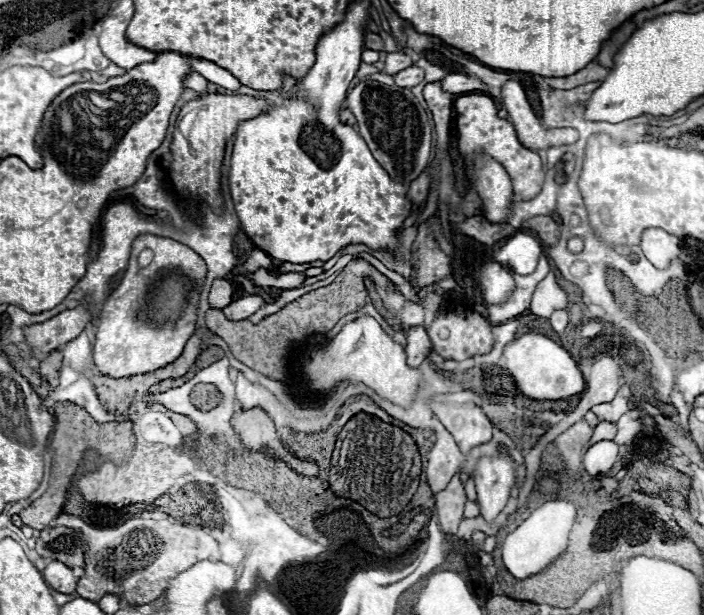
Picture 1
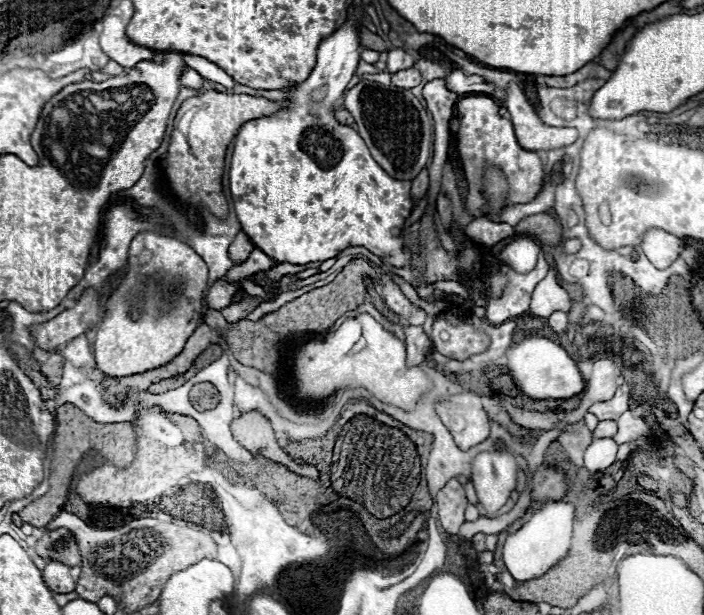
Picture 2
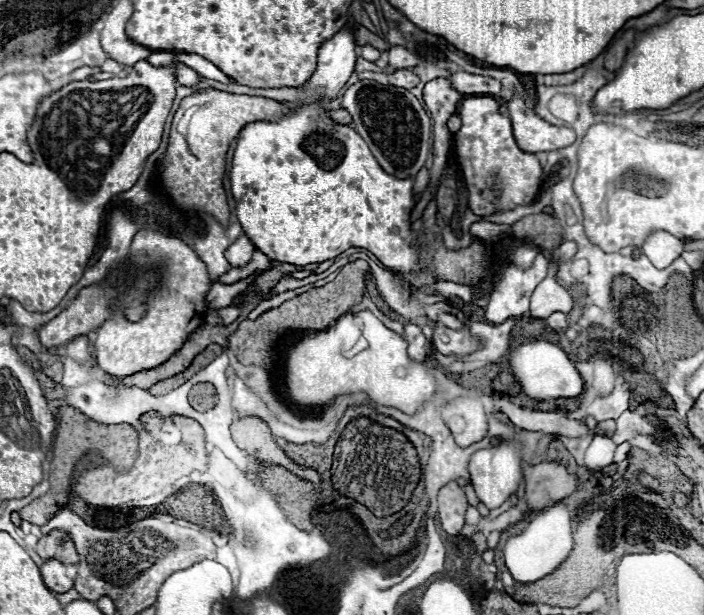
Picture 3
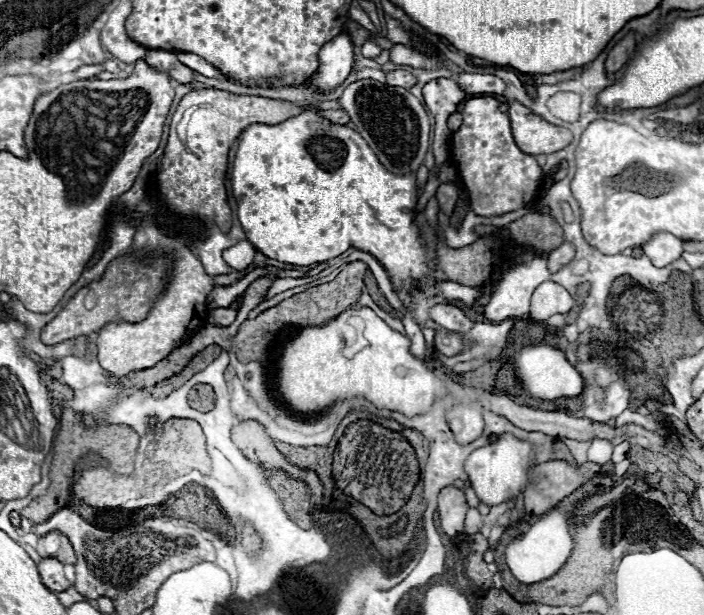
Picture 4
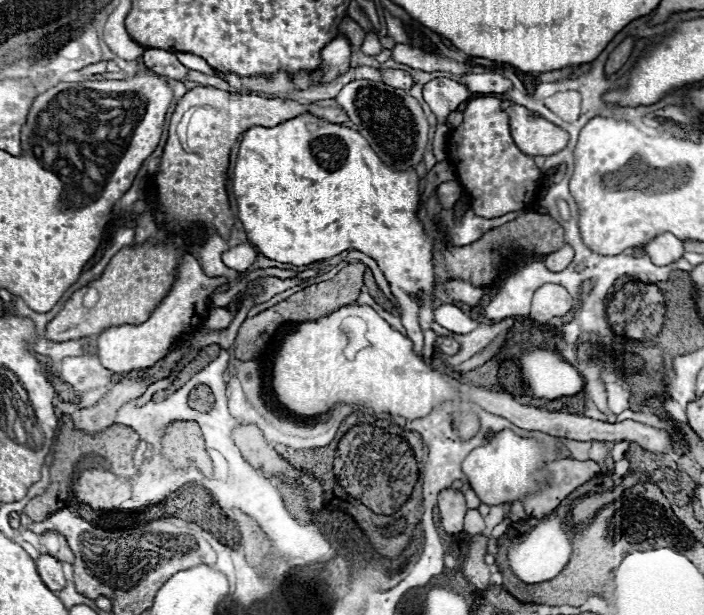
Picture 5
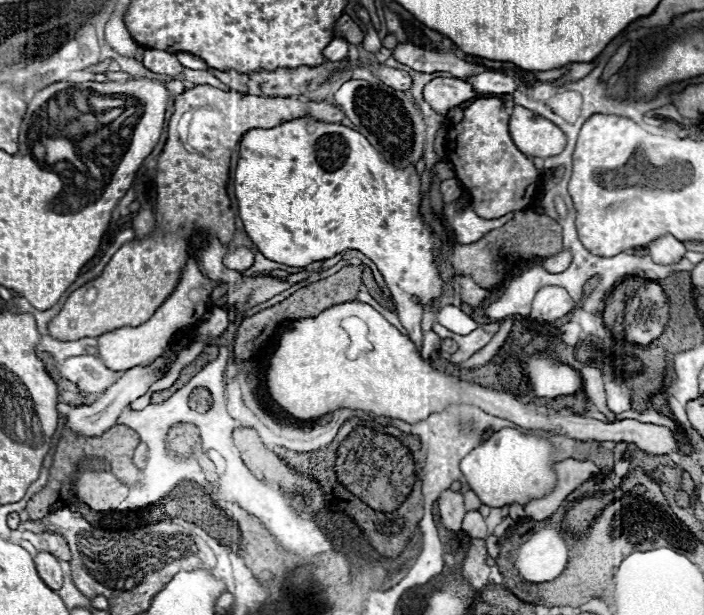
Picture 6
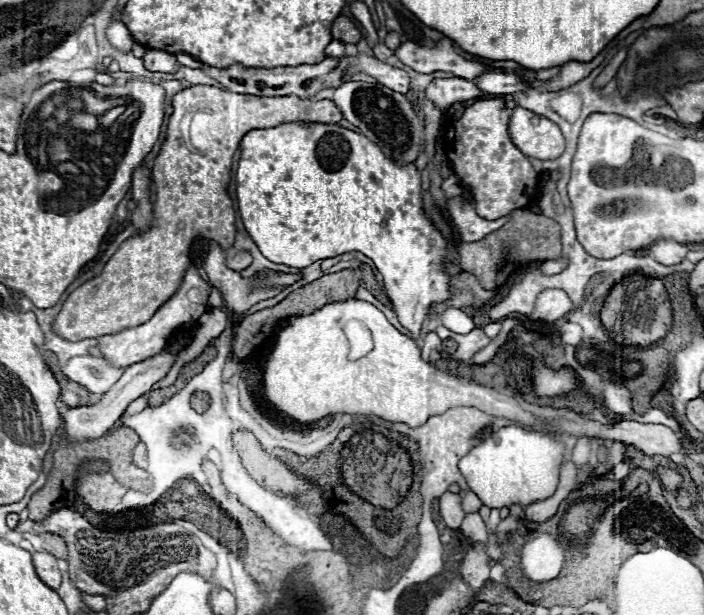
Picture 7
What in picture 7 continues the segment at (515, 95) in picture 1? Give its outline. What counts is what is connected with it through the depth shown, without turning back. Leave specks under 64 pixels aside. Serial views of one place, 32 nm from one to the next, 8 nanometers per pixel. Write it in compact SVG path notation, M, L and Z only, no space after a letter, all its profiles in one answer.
M516 106L510 118L512 142L530 158L550 160L564 152L564 136L560 128L526 108Z

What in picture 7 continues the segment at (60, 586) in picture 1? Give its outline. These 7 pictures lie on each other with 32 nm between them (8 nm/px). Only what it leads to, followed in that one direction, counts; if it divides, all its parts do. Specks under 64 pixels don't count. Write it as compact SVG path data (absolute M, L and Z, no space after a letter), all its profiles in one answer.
M36 552L36 554L32 554L32 560L34 560L34 568L36 568L36 574L40 576L40 580L46 586L58 590L60 582L62 582L62 574L58 570L58 560L48 552Z

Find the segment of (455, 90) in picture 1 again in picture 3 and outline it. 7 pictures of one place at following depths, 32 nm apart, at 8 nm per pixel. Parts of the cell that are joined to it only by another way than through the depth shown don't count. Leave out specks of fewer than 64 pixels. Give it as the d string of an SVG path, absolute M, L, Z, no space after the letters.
M454 72L448 78L454 84L454 90L462 94L496 94L500 92L500 82L478 76L478 74L468 74L468 72Z

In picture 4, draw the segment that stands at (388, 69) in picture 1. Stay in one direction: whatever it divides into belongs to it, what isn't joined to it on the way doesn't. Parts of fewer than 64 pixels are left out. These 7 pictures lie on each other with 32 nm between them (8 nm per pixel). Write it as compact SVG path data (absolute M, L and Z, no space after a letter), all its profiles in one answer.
M396 44L390 48L390 62L398 64L398 66L412 66L412 68L434 68L436 60L434 58L426 58L424 54L410 50L402 44Z

